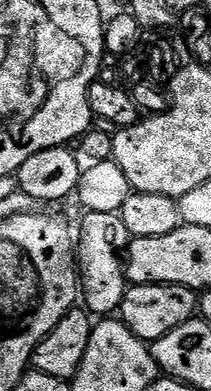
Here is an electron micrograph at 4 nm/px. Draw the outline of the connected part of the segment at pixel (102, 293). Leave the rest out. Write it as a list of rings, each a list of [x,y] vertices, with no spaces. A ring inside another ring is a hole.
[[[87,211],[78,228],[77,261],[80,273],[80,294],[85,309],[94,316],[104,318],[117,313],[125,296],[128,283],[122,254],[130,242],[125,223],[115,213]]]

